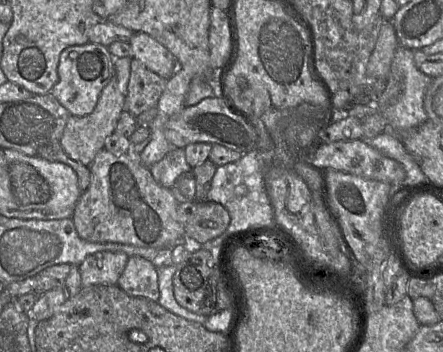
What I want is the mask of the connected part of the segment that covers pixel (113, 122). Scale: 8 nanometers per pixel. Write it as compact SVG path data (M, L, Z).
M115 73L102 90L98 103L90 114L83 117L69 116L60 139L60 145L70 158L89 167L96 154L104 148L106 139L115 132L119 117L124 110L126 110L125 96L118 88L118 80Z

